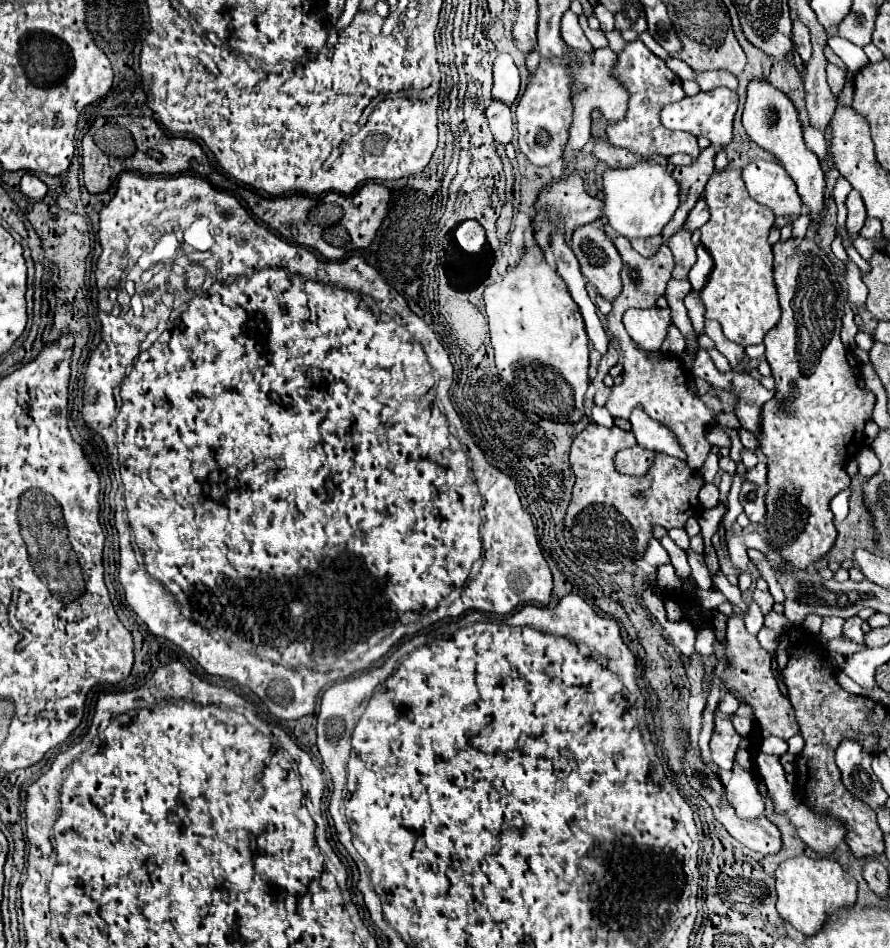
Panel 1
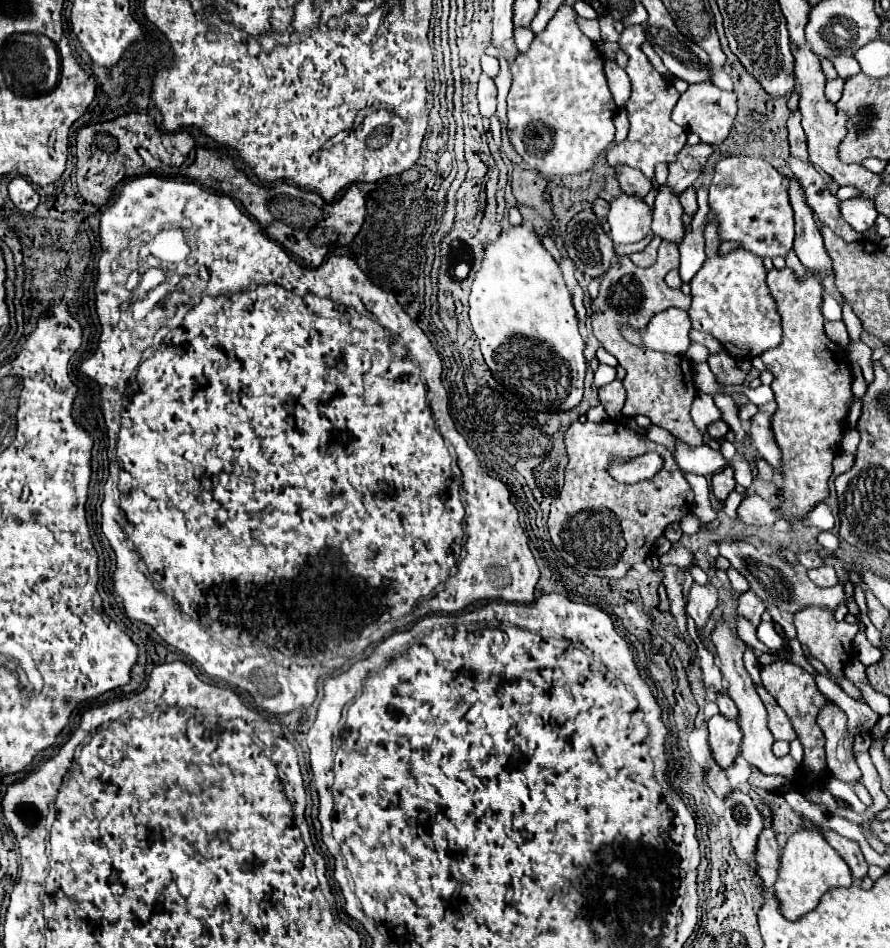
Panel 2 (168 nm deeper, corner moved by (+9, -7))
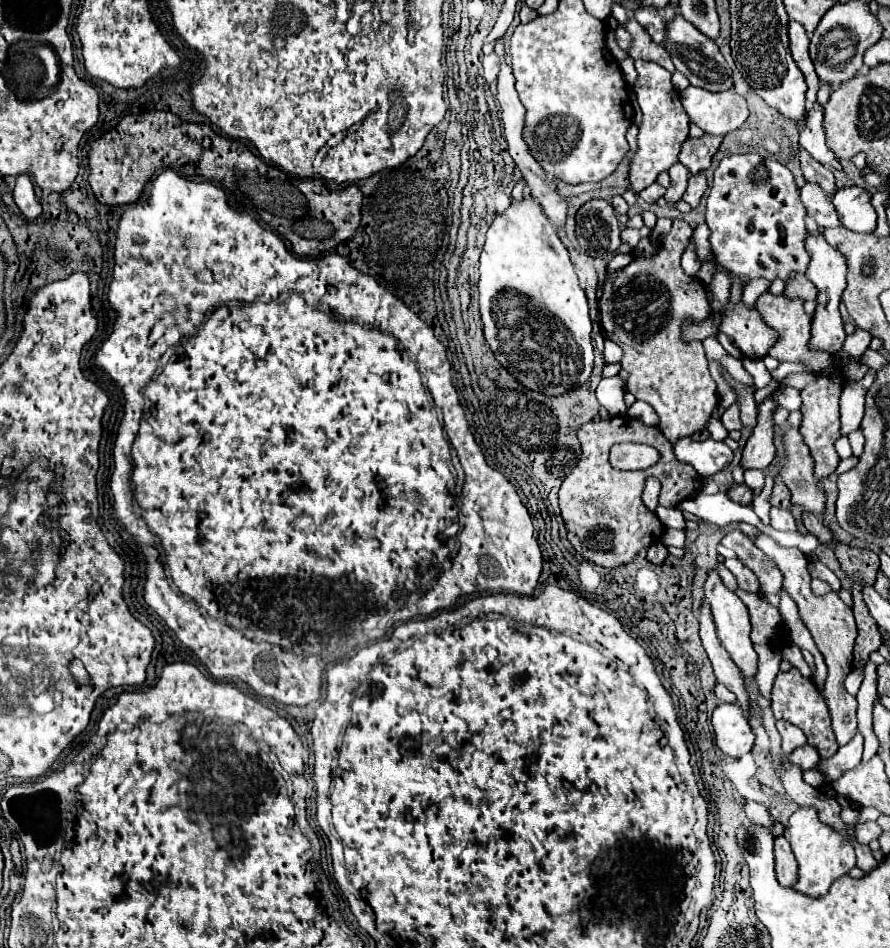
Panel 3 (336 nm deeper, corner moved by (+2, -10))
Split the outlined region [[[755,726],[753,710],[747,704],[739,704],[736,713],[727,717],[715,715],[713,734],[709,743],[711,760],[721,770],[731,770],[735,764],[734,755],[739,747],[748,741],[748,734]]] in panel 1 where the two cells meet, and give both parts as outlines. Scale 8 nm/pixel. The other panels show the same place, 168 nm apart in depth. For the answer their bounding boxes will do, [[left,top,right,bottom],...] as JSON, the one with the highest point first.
[[730,704,755,741],[709,714,745,770]]

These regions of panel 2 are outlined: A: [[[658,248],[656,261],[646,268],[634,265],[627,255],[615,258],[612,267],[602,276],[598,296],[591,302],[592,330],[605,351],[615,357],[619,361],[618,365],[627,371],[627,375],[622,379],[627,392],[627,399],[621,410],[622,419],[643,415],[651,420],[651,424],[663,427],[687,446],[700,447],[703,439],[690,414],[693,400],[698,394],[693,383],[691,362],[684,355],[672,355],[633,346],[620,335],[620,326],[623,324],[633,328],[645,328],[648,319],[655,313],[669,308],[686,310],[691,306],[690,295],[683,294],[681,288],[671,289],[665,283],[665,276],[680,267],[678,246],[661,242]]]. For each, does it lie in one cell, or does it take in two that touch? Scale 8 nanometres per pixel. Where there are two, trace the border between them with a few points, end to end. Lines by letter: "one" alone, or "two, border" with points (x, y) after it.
A: one

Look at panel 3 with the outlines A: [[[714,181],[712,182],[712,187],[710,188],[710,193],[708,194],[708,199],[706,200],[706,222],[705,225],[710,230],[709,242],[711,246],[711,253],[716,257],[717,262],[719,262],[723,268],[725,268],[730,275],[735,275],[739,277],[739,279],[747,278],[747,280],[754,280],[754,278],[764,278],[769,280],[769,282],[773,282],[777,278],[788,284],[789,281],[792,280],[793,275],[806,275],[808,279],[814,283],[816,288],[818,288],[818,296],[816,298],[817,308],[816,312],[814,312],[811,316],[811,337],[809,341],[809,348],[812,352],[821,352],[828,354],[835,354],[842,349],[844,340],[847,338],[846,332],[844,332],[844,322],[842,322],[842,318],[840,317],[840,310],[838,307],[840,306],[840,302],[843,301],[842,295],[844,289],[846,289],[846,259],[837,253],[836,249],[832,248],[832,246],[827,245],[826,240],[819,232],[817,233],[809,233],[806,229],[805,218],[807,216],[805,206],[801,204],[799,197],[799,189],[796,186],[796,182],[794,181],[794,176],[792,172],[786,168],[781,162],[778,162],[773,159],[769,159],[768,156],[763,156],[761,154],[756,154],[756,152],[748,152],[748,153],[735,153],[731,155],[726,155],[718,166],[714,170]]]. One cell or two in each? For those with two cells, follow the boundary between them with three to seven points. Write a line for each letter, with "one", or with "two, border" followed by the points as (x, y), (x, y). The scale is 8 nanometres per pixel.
A: two, border (809, 233), (804, 242), (810, 256), (805, 274)

